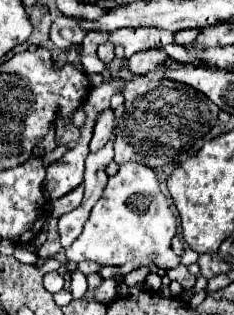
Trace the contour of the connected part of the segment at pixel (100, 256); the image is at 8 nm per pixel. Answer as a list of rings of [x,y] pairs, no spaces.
[[[122,163],[118,173],[108,179],[108,185],[106,185],[102,197],[98,199],[98,203],[94,205],[82,235],[66,249],[66,257],[76,263],[96,261],[100,265],[124,265],[124,263],[132,261],[136,267],[150,265],[154,261],[158,267],[172,269],[172,267],[180,265],[180,257],[170,247],[174,233],[176,233],[176,219],[174,219],[174,213],[170,211],[166,197],[160,191],[154,169],[150,169],[148,165],[142,165],[142,163]]]

